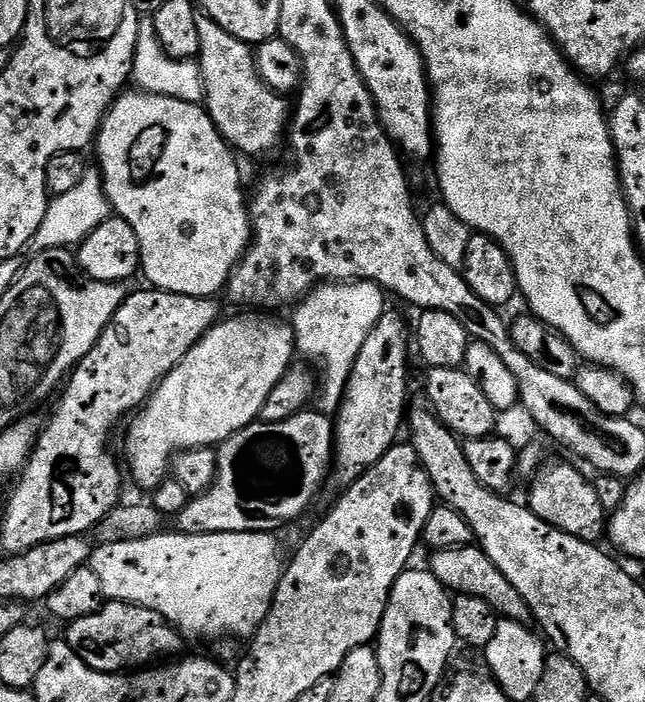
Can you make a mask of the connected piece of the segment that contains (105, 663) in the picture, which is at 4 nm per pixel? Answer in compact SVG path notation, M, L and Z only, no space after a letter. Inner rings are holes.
M105 603L94 614L78 618L67 625L68 645L90 666L99 672L127 673L151 665L159 656L172 658L180 648L181 633L177 632L162 614L137 604ZM173 655L173 656L172 656Z

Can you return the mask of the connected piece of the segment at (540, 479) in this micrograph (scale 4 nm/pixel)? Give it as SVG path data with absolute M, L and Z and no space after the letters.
M548 464L537 471L531 481L532 489L528 492L527 507L542 518L552 528L562 530L588 544L603 541L606 536L606 513L602 502L598 502L598 490L591 479L587 480L572 464Z

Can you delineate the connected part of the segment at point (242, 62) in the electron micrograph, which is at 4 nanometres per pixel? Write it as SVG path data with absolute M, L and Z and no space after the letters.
M197 11L198 38L200 39L200 55L198 63L201 70L201 78L204 80L203 103L208 110L208 116L214 122L216 129L223 134L225 140L236 152L245 152L255 158L268 156L276 147L283 145L286 133L290 128L290 104L283 95L275 92L262 78L256 69L256 53L253 45L234 38L214 18L210 18L207 12Z

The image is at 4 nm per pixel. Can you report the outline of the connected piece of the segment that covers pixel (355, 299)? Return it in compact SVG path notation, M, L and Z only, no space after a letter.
M335 281L317 285L295 305L290 323L297 353L320 363L324 374L325 379L322 376L320 382L322 392L324 388L320 405L322 412L334 414L339 408L358 352L367 335L378 324L378 319L387 311L385 299L384 290L372 281Z

